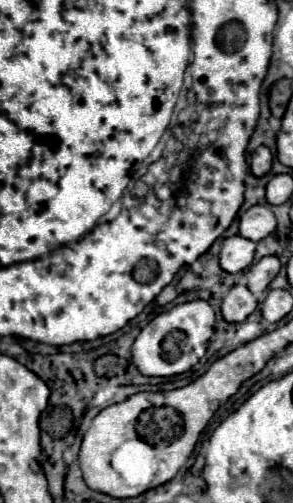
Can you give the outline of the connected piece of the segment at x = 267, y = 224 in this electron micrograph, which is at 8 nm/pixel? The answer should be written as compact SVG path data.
M267 204L263 206L251 206L241 218L239 218L239 234L247 240L259 242L271 232L275 232L277 220L275 214Z

